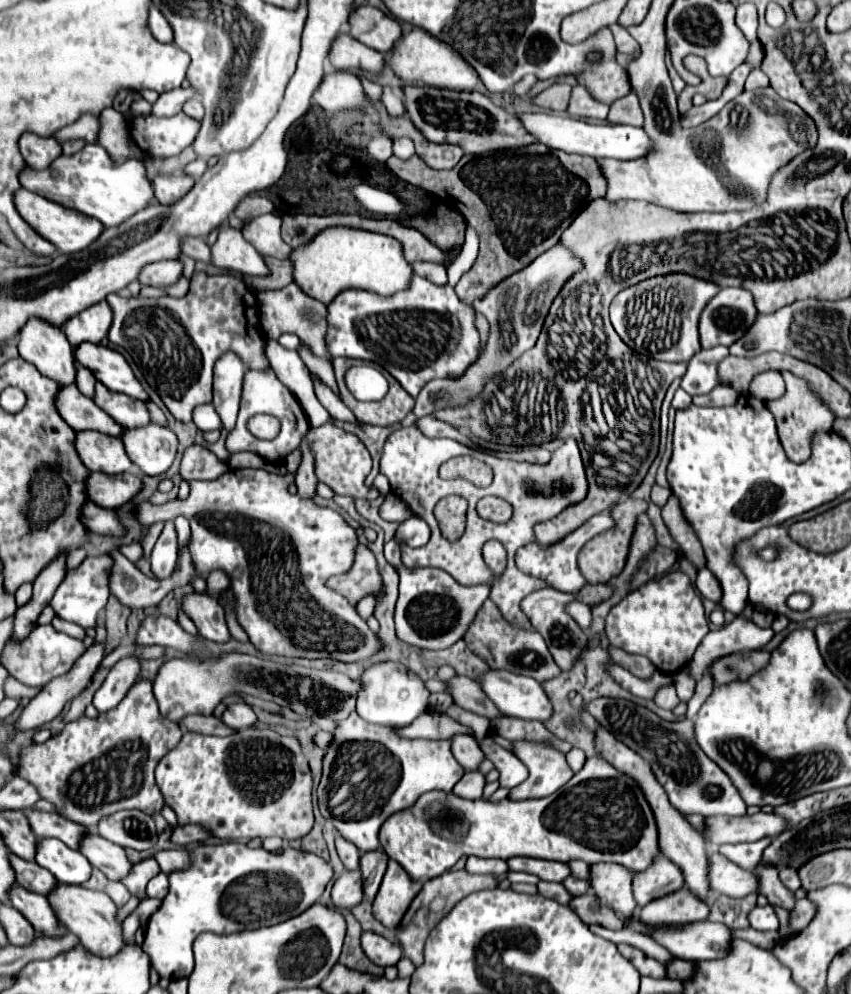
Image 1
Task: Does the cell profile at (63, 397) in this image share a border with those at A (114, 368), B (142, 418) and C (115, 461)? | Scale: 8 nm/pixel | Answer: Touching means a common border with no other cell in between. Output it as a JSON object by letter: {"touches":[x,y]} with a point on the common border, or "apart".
{"A":"apart","B":{"touches":[107,414]},"C":{"touches":[97,431]}}

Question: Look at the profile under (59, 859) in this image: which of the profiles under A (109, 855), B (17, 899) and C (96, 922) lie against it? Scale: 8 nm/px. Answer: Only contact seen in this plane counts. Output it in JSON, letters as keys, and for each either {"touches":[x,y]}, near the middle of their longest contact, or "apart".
{"A":{"touches":[86,857]},"B":"apart","C":{"touches":[68,883]}}

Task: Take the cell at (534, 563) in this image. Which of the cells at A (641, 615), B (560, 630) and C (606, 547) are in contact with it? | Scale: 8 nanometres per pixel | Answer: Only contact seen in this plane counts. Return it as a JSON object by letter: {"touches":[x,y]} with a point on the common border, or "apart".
{"A":"apart","B":{"touches":[561,590]},"C":{"touches":[589,540]}}

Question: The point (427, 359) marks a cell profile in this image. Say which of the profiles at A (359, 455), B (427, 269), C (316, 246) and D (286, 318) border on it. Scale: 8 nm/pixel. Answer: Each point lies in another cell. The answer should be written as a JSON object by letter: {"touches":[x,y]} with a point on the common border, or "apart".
{"A":"apart","B":{"touches":[429,280]},"C":{"touches":[371,291]},"D":{"touches":[325,333]}}

